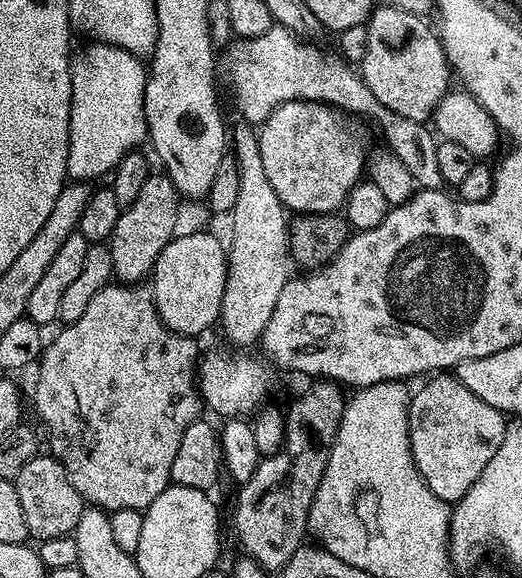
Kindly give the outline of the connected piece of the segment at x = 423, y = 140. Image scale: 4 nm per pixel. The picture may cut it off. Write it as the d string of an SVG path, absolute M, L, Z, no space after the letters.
M276 24L260 35L244 37L234 43L226 53L226 77L230 80L234 105L242 112L241 120L249 121L255 127L261 126L276 107L289 101L317 101L337 107L343 114L356 113L367 117L382 132L385 148L394 153L404 167L408 167L419 190L438 191L443 188L440 166L436 163L439 138L423 122L404 119L404 115L396 115L396 111L384 107L384 103L368 91L368 83L364 83L355 70L353 73L350 70L353 68L341 56L325 53L318 43L297 37Z

